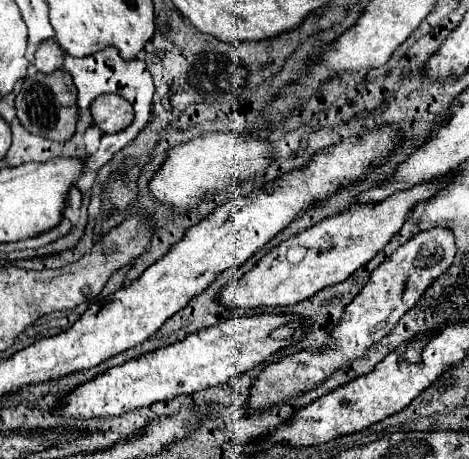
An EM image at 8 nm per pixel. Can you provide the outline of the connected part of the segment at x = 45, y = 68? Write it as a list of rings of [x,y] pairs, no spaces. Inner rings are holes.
[[[53,40],[41,42],[37,52],[35,52],[35,66],[43,74],[51,74],[57,68],[63,68],[63,52],[61,52],[61,48]]]

